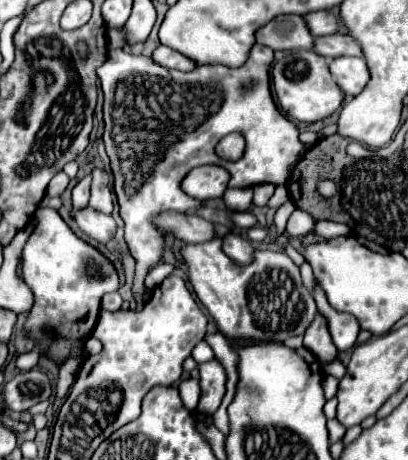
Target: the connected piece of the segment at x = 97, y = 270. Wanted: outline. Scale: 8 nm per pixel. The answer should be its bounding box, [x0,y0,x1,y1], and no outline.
[22,209,118,359]

